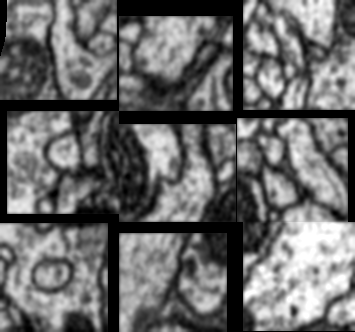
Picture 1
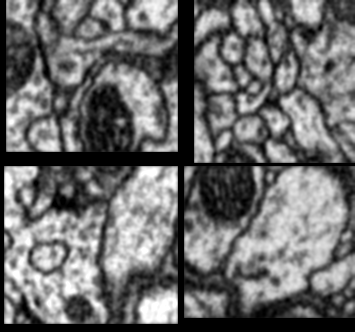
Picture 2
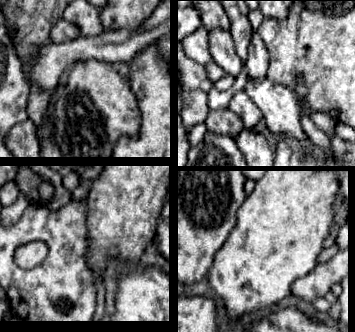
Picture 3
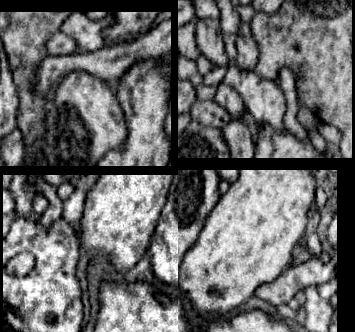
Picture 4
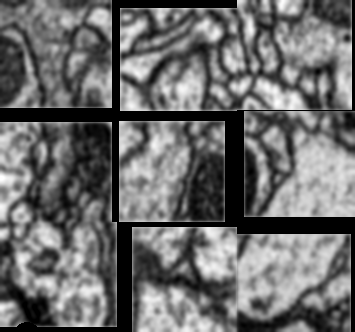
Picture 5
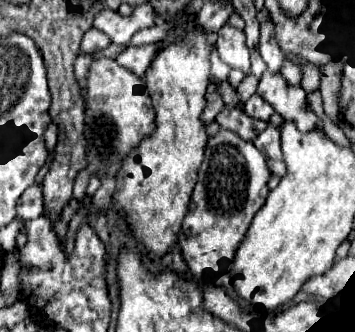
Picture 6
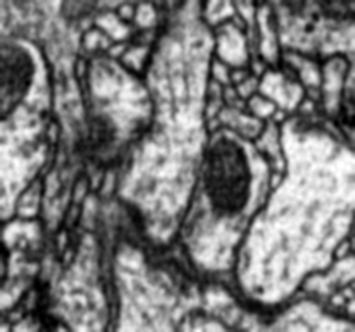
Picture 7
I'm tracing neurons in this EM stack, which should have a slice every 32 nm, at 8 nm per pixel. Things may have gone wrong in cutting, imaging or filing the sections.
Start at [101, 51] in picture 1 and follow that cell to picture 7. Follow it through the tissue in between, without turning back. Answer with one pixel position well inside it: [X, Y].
[96, 41]

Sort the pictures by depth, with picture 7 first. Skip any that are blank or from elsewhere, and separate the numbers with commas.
7, 6, 5, 4, 3, 2, 1

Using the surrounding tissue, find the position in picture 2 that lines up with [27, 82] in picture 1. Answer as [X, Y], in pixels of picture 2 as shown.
[13, 70]

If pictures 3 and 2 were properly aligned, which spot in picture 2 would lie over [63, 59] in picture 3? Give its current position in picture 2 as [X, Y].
[91, 55]

